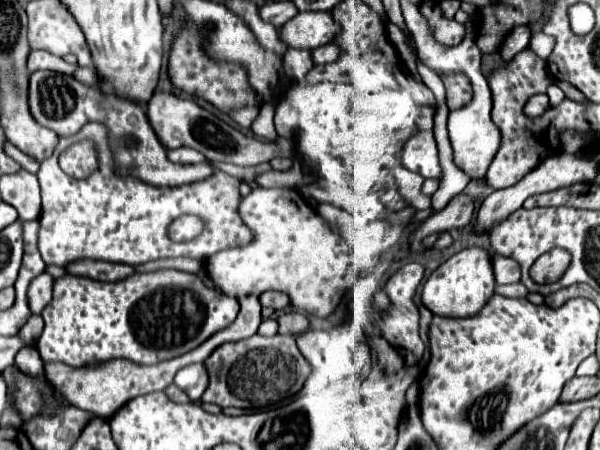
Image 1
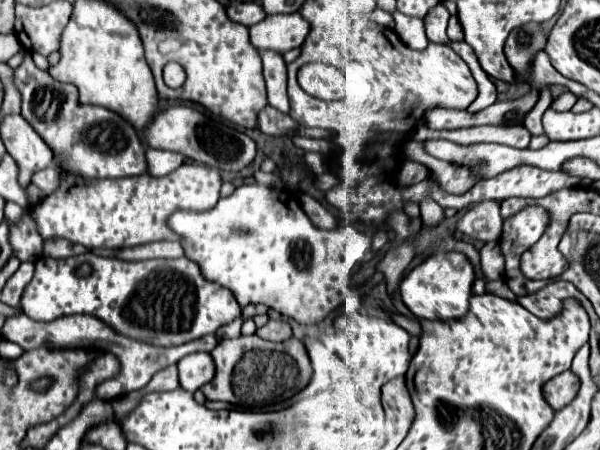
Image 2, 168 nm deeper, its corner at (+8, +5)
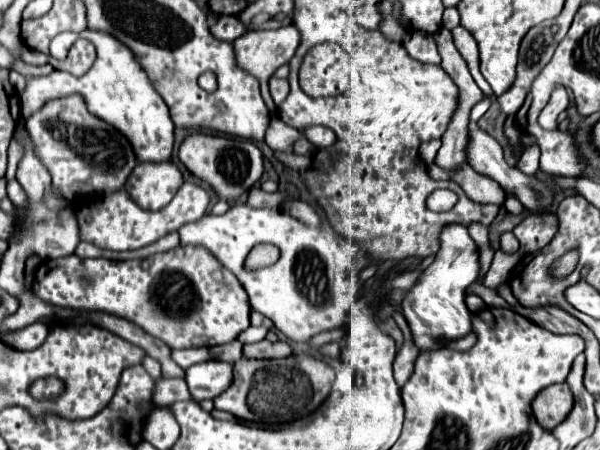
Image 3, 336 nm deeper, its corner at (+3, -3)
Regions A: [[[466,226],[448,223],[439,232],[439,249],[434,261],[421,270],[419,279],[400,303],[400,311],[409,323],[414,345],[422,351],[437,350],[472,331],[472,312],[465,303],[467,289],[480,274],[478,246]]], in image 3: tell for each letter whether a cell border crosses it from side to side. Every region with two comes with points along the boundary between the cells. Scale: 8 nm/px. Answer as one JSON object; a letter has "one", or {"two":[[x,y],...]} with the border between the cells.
{"A":"one"}

